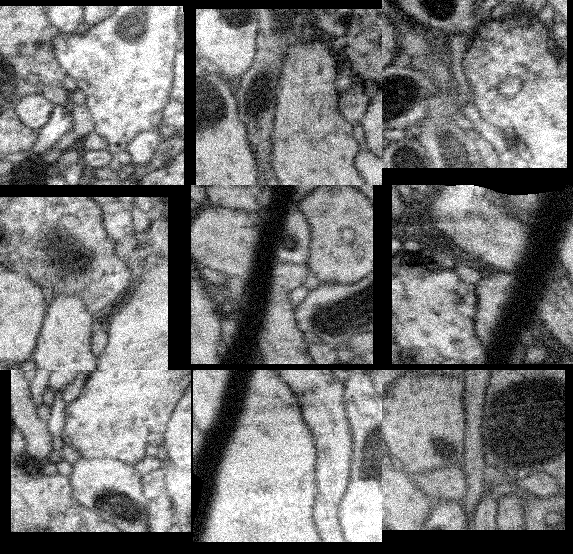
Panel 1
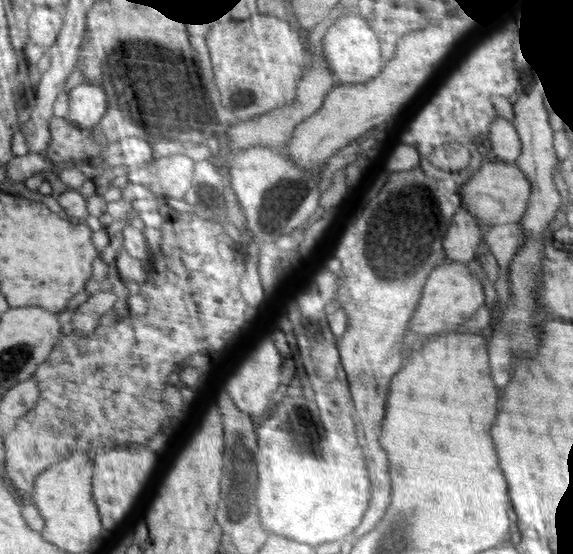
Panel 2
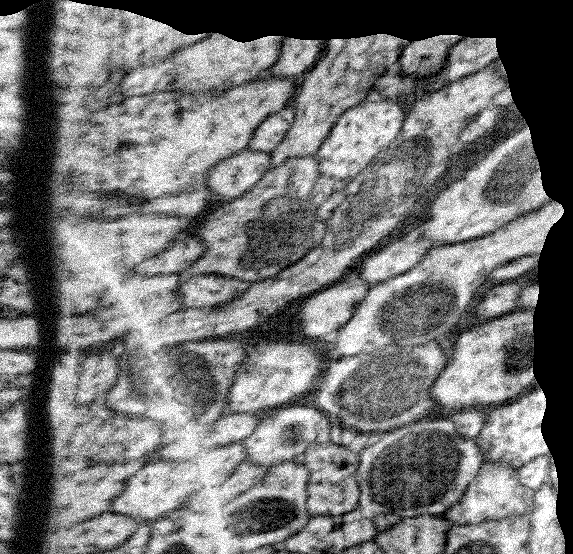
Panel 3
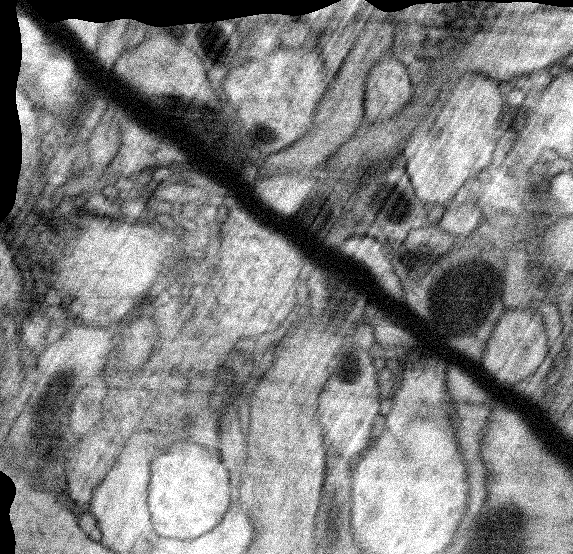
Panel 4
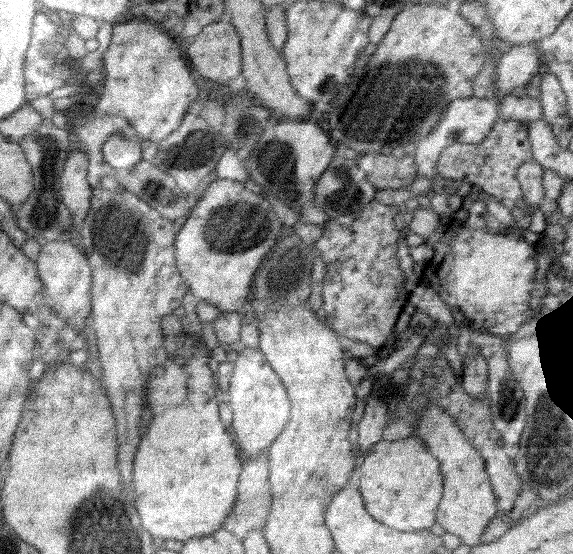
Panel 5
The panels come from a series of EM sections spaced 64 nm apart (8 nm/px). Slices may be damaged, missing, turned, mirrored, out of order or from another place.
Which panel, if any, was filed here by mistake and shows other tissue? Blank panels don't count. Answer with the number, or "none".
3

